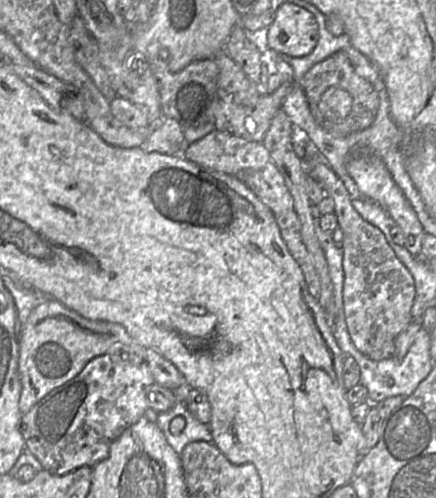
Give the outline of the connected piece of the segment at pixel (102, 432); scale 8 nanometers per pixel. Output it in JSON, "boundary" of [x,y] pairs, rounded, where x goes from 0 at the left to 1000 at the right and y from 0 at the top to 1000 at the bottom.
{"boundary":[[[250,707],[206,723],[190,743],[167,761],[119,783],[89,807],[85,807],[62,829],[53,831],[48,845],[48,869],[57,882],[60,900],[71,908],[96,934],[99,944],[112,946],[126,954],[149,954],[183,938],[213,938],[222,930],[241,924],[250,916],[255,892],[280,871],[280,867],[310,851],[328,837],[339,821],[335,779],[356,769],[356,761],[337,733],[337,729],[310,711],[294,707]]]}

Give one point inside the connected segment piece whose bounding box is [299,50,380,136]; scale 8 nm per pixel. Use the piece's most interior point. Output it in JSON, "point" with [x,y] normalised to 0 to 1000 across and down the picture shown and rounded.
{"point":[773,143]}

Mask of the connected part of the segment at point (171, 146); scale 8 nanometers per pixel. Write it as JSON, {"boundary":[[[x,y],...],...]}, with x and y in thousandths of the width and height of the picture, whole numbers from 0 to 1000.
{"boundary":[[[376,237],[365,255],[346,255],[346,267],[321,293],[333,305],[383,311],[411,309],[424,283],[420,257],[397,237]]]}

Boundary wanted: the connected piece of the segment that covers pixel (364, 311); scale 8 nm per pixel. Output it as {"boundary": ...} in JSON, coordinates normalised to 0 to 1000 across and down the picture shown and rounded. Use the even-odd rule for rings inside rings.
{"boundary":[[[709,289],[709,319],[695,321],[704,351],[718,357],[743,382],[745,392],[766,404],[766,430],[775,456],[787,464],[787,618],[796,663],[814,699],[837,715],[869,703],[922,669],[945,645],[945,614],[952,598],[950,560],[936,540],[908,516],[878,468],[835,442],[807,414],[807,396],[784,361],[748,327],[745,315]]]}

